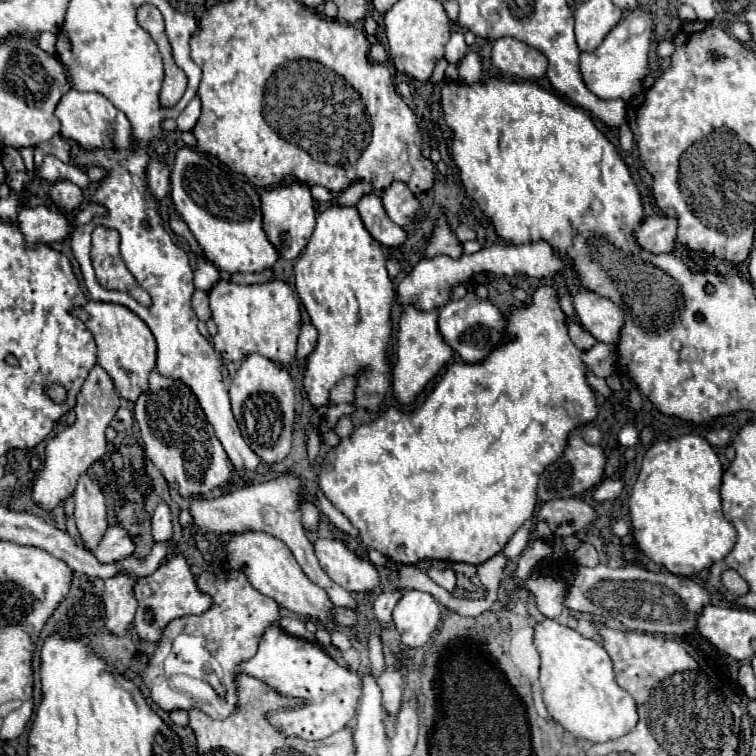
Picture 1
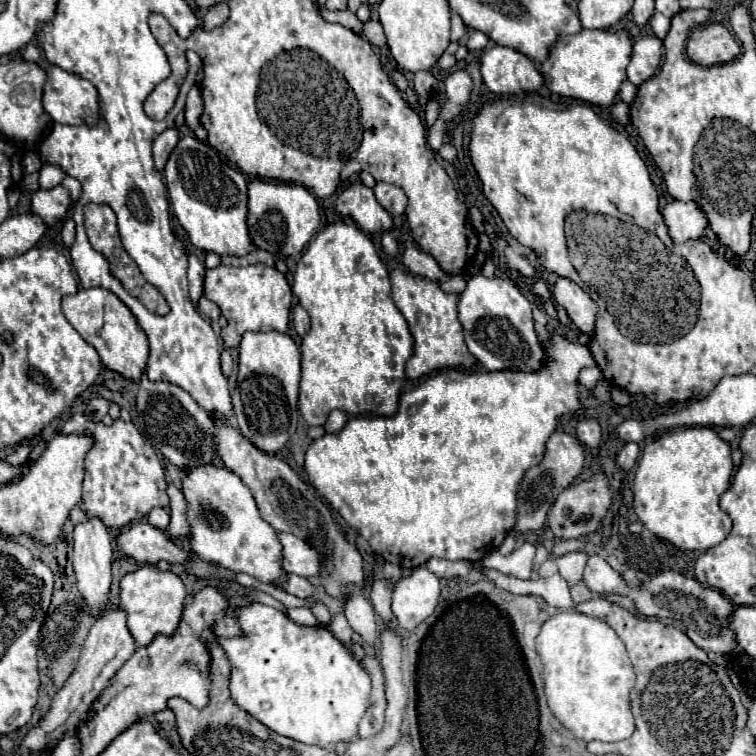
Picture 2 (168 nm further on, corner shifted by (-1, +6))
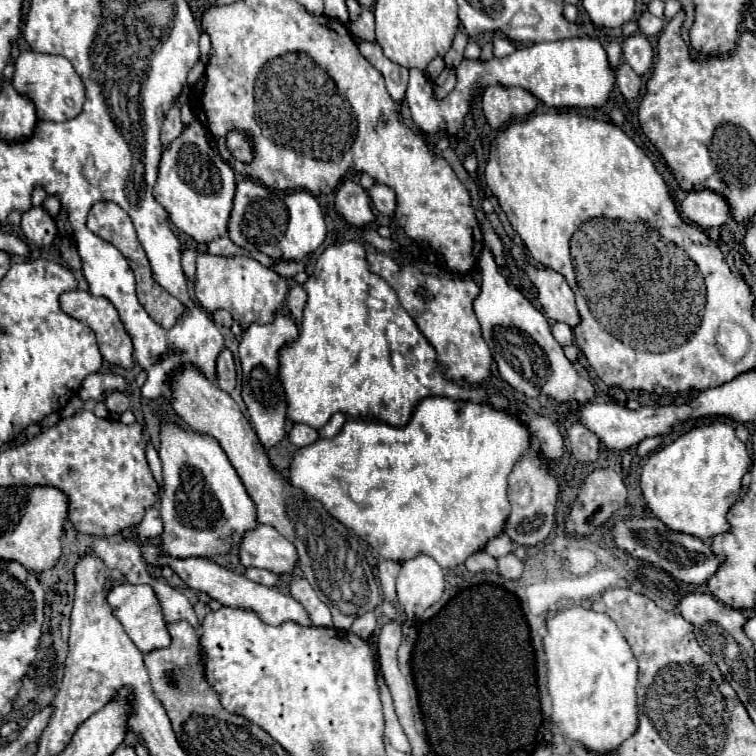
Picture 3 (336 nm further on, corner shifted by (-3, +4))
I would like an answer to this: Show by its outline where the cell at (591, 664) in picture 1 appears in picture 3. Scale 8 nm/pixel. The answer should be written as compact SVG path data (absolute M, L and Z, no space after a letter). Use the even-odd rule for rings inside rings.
M569 607L547 619L547 635L543 639L543 645L547 655L549 695L553 701L551 721L565 737L579 741L589 751L615 751L625 739L635 733L637 727L637 663L615 621L609 615L597 613L593 609Z

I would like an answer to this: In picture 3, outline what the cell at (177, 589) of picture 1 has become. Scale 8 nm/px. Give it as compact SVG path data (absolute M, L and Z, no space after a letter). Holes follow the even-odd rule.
M121 583L121 585L113 587L107 593L105 599L111 605L113 615L123 625L125 633L129 635L129 639L137 645L137 649L141 653L149 653L149 651L155 651L155 649L165 649L171 643L171 635L167 631L167 623L163 621L163 615L161 615L161 609L159 609L159 601L155 597L155 591L149 585Z

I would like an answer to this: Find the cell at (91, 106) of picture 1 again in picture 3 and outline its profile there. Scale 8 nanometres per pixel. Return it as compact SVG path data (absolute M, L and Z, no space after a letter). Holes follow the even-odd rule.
M25 49L19 53L19 57L13 61L15 73L11 77L11 85L19 95L25 95L35 105L37 117L47 121L67 121L79 115L85 101L85 87L75 73L71 61L67 61L61 55L49 55L49 53L37 53L33 49Z

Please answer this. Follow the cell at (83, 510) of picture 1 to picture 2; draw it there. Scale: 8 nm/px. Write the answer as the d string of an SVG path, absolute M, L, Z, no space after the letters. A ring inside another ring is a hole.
M87 517L83 523L75 525L73 541L75 541L73 567L79 579L79 585L77 585L79 593L83 595L85 603L91 607L93 615L109 611L111 609L109 585L111 585L111 563L113 563L113 545L111 545L109 529L99 517Z

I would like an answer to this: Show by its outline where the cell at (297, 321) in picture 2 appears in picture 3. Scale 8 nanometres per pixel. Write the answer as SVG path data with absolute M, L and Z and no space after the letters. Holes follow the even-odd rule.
M293 285L289 289L289 295L287 295L287 307L289 307L289 311L291 311L291 315L293 315L293 319L295 319L297 325L301 323L305 301L307 301L307 293L305 293L303 285Z

